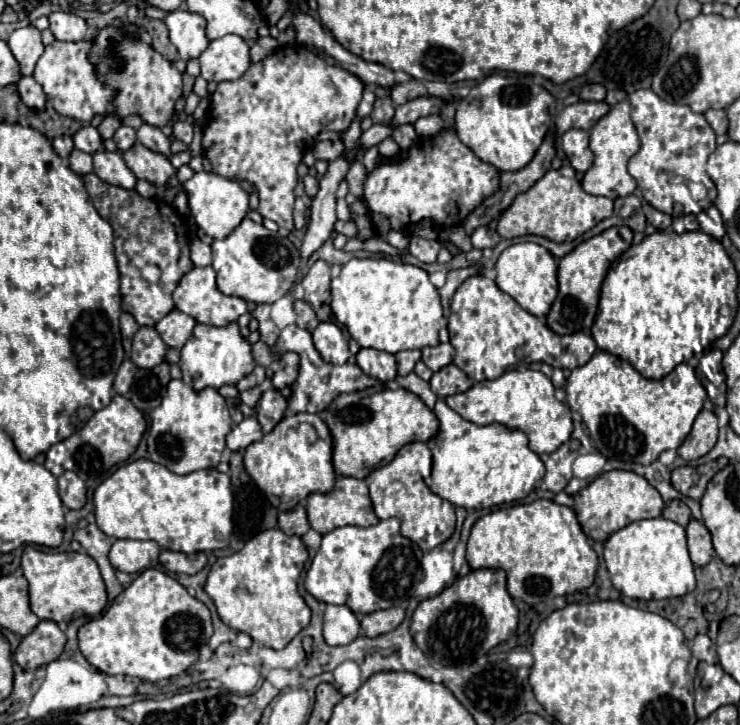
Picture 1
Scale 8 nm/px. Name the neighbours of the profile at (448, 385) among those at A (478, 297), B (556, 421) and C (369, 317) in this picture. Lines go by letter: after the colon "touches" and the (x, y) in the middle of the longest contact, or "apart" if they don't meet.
A: touches (463, 371)
B: touches (460, 392)
C: apart

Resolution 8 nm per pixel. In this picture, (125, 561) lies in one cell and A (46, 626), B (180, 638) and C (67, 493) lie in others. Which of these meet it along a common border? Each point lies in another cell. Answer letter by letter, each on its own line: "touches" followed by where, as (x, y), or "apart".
A: apart
B: touches (148, 567)
C: apart

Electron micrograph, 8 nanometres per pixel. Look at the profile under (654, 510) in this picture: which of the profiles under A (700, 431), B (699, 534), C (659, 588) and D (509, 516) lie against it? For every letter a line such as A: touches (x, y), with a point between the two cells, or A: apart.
A: apart
B: apart
C: touches (630, 523)
D: touches (581, 525)

